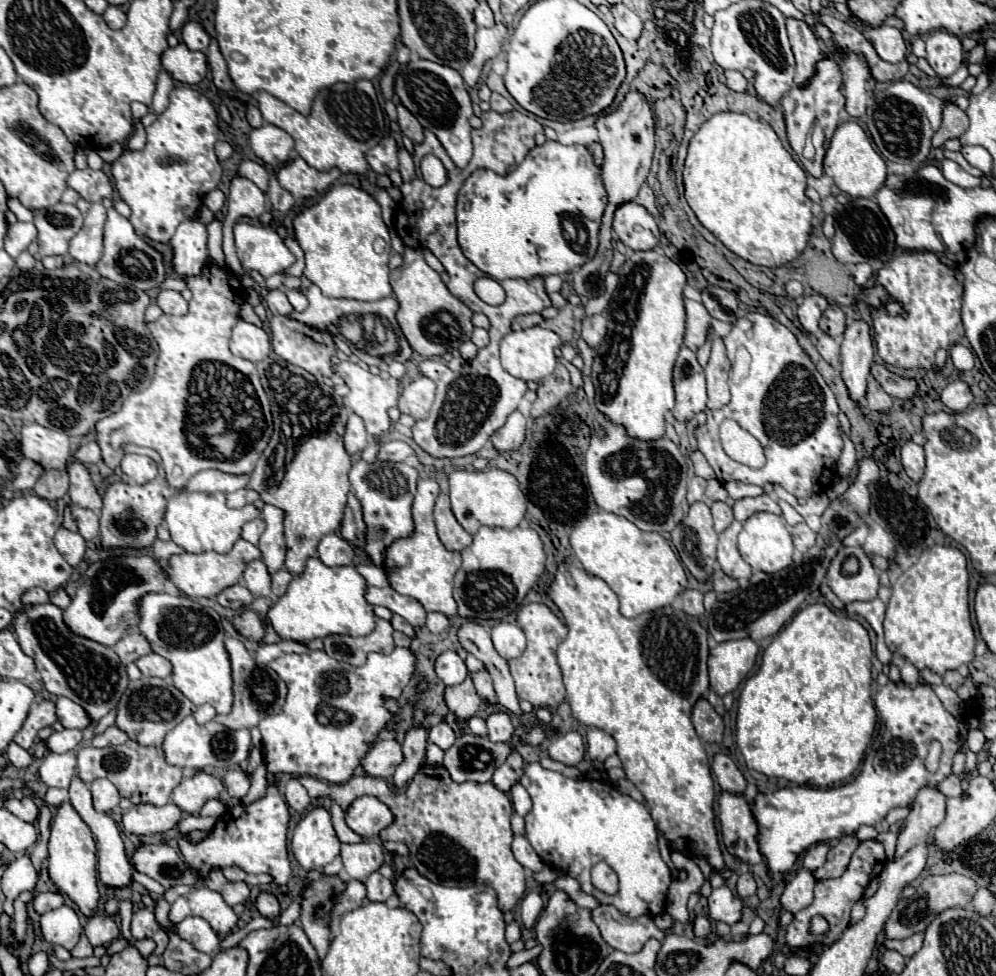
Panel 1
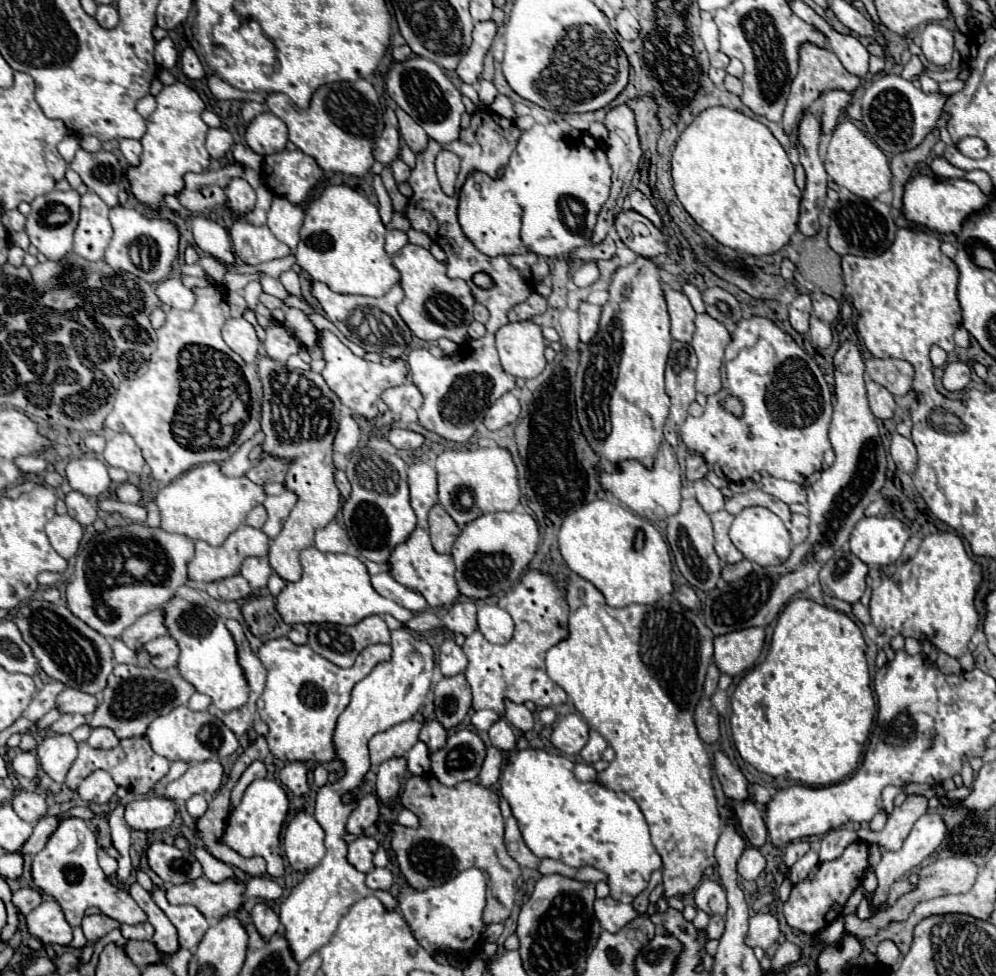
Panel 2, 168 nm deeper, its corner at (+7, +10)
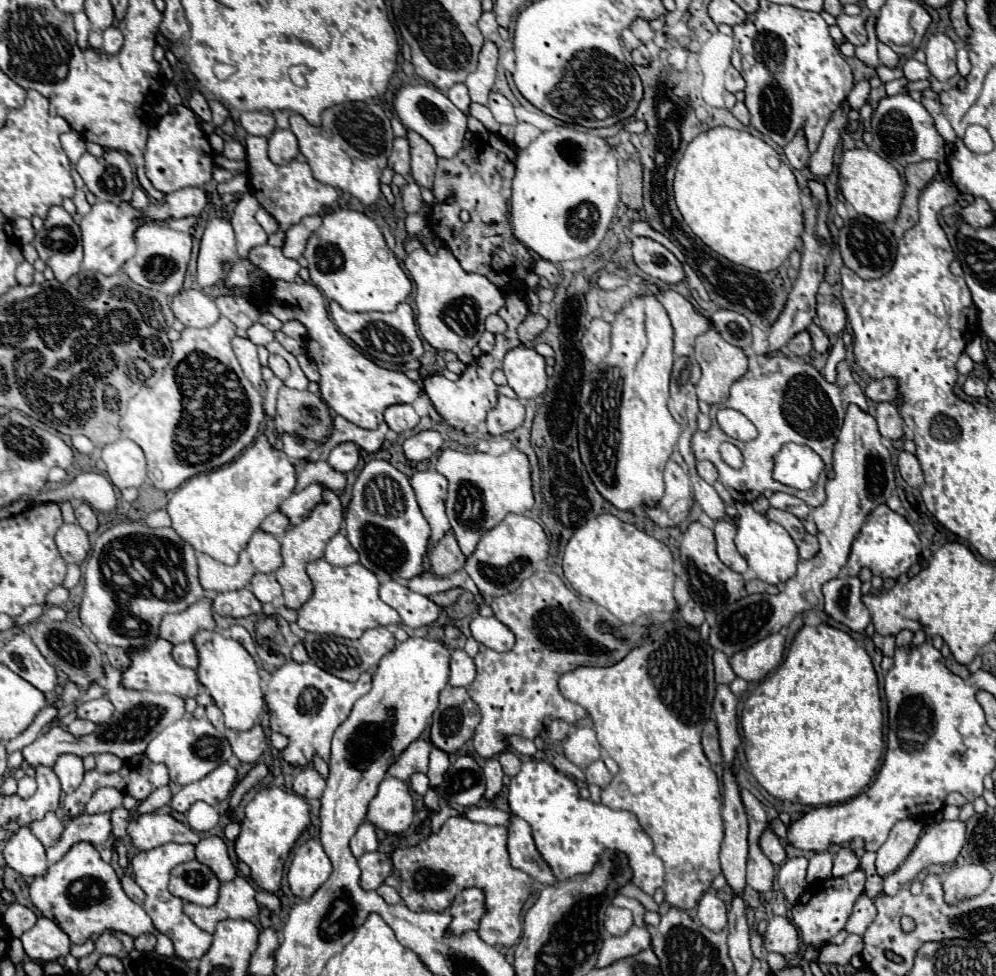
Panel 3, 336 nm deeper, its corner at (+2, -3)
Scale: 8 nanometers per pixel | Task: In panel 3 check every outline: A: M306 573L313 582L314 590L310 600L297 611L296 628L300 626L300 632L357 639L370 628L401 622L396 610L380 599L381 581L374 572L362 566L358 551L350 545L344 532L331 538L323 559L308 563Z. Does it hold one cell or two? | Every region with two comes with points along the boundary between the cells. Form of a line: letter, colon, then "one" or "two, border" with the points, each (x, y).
A: two, border (322, 559), (336, 566), (350, 565), (355, 561), (359, 561)

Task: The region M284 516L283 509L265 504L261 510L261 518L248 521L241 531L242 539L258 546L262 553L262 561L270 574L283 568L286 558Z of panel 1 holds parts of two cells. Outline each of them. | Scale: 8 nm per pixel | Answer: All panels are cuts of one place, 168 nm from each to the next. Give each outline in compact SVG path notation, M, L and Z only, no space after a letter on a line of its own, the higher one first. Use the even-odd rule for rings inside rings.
M265 504L261 510L261 519L266 523L266 529L257 546L262 553L262 561L264 561L270 574L277 573L283 568L286 558L284 516L283 509L275 507L275 505Z
M253 519L252 521L248 521L248 523L243 525L243 529L241 531L241 538L245 541L249 541L250 543L252 543L252 545L257 545L265 529L266 523L263 519Z

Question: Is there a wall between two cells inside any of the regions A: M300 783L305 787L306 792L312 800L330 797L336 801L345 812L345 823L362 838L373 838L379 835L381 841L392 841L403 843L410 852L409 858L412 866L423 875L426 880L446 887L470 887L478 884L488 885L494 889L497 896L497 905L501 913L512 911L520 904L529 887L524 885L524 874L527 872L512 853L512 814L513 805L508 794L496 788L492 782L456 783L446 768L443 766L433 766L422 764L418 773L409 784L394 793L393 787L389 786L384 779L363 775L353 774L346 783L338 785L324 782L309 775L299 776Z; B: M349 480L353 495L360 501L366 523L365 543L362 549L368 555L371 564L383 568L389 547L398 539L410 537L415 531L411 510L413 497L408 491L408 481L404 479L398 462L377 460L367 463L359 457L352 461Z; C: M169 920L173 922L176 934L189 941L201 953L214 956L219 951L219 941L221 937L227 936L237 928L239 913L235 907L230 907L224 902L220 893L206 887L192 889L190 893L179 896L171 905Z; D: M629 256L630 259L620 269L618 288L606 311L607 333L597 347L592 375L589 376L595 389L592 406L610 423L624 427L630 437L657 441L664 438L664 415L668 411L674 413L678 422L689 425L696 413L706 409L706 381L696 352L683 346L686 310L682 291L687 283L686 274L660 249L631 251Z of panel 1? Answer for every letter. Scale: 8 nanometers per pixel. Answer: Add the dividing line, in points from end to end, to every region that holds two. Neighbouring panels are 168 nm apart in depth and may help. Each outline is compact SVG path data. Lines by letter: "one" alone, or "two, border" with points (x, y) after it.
A: two, border (345, 812), (358, 796), (375, 796), (393, 815), (393, 821), (379, 834)
B: one
C: two, border (173, 923), (189, 915), (201, 916), (220, 937)
D: two, border (683, 346), (678, 351), (672, 370), (672, 387), (674, 391), (672, 411)

